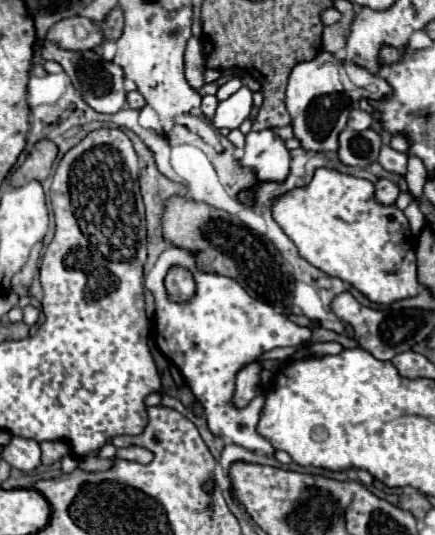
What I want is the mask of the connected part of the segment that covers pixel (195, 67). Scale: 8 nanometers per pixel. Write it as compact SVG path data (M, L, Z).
M192 36L186 45L186 57L184 57L184 71L186 71L186 81L194 87L200 89L204 85L204 54L200 38Z

